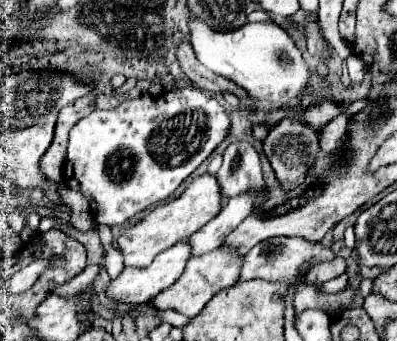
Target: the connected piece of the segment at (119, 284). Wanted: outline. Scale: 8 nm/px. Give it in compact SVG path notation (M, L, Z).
M180 241L174 247L162 251L160 255L156 255L156 259L148 267L144 267L144 269L130 269L130 267L126 267L116 279L112 279L108 283L106 295L108 295L108 299L112 299L116 303L142 305L142 303L150 301L152 297L156 297L156 293L160 293L168 285L172 285L180 277L180 273L184 271L184 265L186 265L188 259L190 259L190 245L184 243L184 241Z

